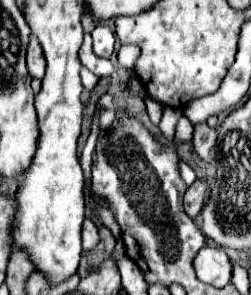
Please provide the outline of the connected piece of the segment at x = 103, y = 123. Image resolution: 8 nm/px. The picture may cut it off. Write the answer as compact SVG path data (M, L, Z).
M104 109L100 114L100 129L103 133L107 133L109 129L113 129L115 125L115 112L112 109Z

